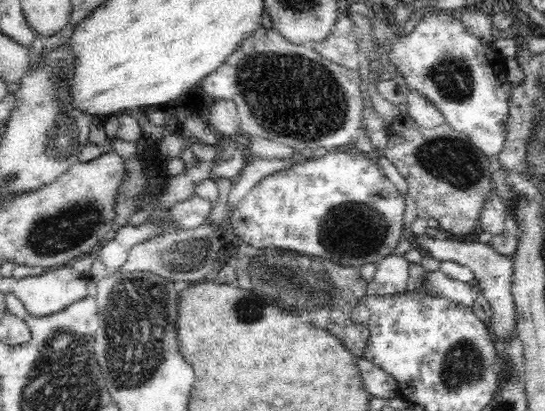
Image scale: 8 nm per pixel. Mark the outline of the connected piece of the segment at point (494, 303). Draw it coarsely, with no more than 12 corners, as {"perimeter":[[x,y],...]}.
{"perimeter":[[417,235],[418,250],[470,267],[493,339],[517,331],[513,262],[485,242]]}

